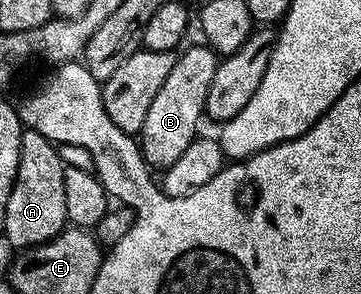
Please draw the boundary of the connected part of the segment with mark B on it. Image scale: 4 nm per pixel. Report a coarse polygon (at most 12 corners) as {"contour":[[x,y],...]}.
{"contour":[[178,54],[152,99],[142,159],[164,172],[199,137],[220,56]]}

